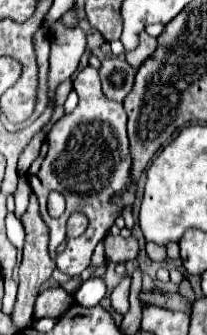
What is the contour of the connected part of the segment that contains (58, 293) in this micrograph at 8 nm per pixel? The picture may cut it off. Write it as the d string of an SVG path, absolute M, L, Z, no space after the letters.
M63 287L45 289L37 297L33 319L59 317L59 315L63 315L63 311L67 311L67 307L71 307L71 301L73 301L73 295L69 291L65 291Z

